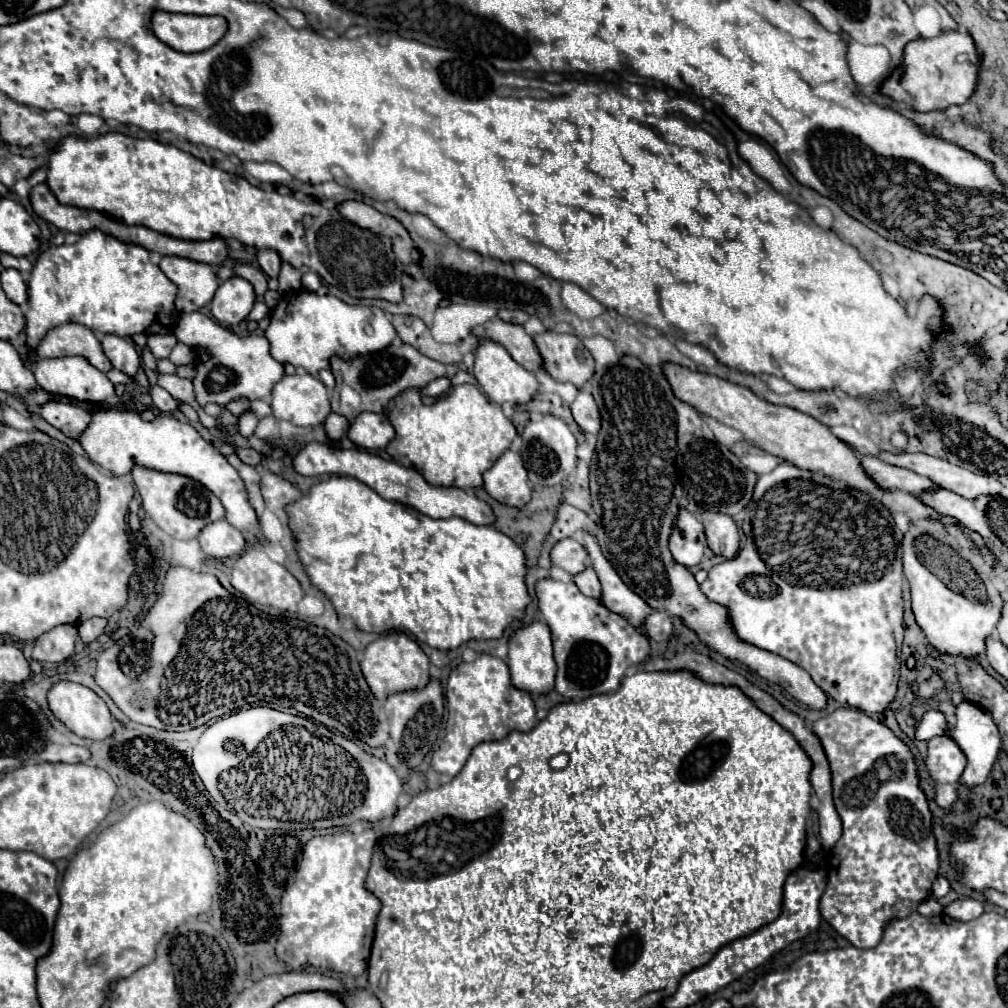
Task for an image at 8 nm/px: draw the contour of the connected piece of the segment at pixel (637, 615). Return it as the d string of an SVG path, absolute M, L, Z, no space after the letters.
M583 531L581 541L583 541L583 547L589 555L589 561L591 561L593 569L597 571L599 581L601 581L601 603L609 611L623 615L639 633L643 633L643 619L651 613L647 603L643 603L643 599L639 599L639 595L635 595L619 579L619 575L615 573L611 563L605 559L605 555L601 553L601 549L599 549L599 545L591 533Z

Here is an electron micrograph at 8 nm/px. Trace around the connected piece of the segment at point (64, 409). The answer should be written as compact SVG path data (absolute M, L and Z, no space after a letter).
M51 401L41 407L41 417L53 427L57 427L63 435L77 439L91 421L91 411L85 411L73 403Z

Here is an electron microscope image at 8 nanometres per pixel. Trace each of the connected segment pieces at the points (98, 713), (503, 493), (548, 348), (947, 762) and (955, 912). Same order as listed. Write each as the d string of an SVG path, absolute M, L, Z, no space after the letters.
M59 681L49 689L47 701L49 701L49 707L55 713L55 717L59 721L63 721L75 735L85 737L85 739L93 739L93 741L103 741L113 735L115 717L111 715L105 701L89 687L73 683L73 681Z
M507 449L497 463L483 473L485 491L499 503L523 507L531 499L531 485L519 453Z
M543 331L535 335L533 341L543 355L545 371L553 379L573 385L583 385L591 379L595 361L579 337Z
M949 735L935 737L927 743L925 767L935 783L935 803L941 809L953 809L959 795L959 779L965 765L965 753Z
M971 897L957 899L945 907L945 913L953 919L959 919L959 921L971 921L983 913L983 901L971 899Z

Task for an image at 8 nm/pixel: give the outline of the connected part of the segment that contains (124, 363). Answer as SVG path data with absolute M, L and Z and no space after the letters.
M105 335L103 337L103 351L115 369L123 371L129 377L135 377L135 373L141 365L141 357L139 357L133 343L129 343L127 339L117 337L117 335Z

